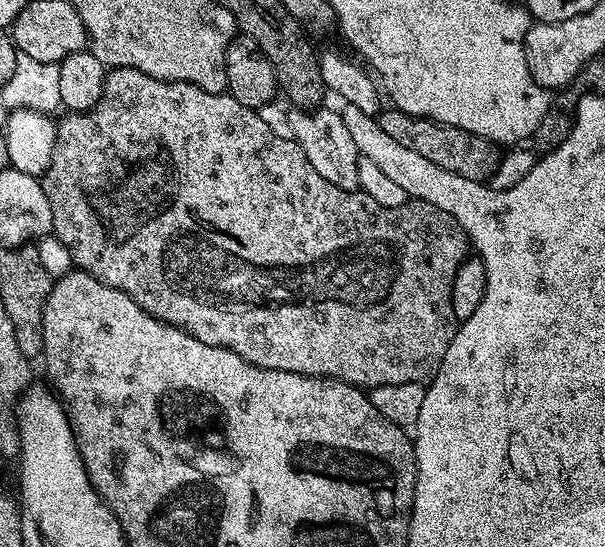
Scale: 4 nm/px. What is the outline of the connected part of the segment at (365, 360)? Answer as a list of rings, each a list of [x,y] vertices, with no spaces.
[[[113,68],[105,75],[104,89],[100,95],[100,100],[94,107],[88,109],[83,114],[64,114],[61,120],[58,120],[56,127],[56,141],[54,142],[53,156],[50,158],[48,169],[42,175],[44,193],[50,202],[50,214],[52,215],[51,235],[56,236],[56,240],[62,247],[68,251],[68,256],[73,260],[75,267],[79,271],[90,274],[98,278],[106,286],[114,290],[122,290],[134,302],[146,310],[154,318],[158,318],[163,324],[169,324],[175,328],[181,328],[186,334],[198,338],[198,342],[206,342],[206,346],[218,346],[238,354],[246,362],[250,362],[259,368],[266,370],[282,370],[290,374],[302,374],[303,376],[318,376],[326,380],[341,380],[347,384],[352,384],[356,388],[371,390],[378,386],[402,386],[403,384],[423,384],[427,385],[438,374],[442,366],[442,358],[446,358],[446,350],[450,350],[450,342],[454,342],[454,334],[458,327],[458,321],[454,314],[454,302],[450,302],[450,290],[454,290],[454,274],[458,274],[458,266],[469,259],[470,245],[468,235],[462,230],[462,226],[446,210],[440,210],[438,206],[430,206],[430,202],[409,199],[407,203],[400,206],[390,206],[387,208],[383,204],[376,202],[364,191],[357,190],[347,192],[334,182],[326,182],[314,166],[310,166],[310,158],[302,151],[295,140],[278,138],[274,131],[270,130],[266,123],[262,122],[259,111],[254,108],[242,106],[238,102],[223,92],[210,94],[193,84],[186,82],[170,82],[169,80],[159,80],[150,78],[150,74],[142,74],[133,68]]]

